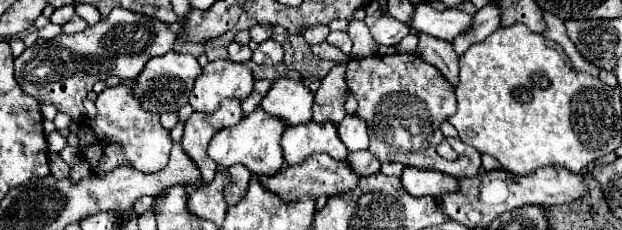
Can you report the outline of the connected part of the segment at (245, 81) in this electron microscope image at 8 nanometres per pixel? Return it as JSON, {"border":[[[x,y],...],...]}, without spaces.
{"border":[[[214,60],[196,78],[190,94],[190,106],[196,112],[218,110],[224,98],[246,100],[254,86],[254,74],[248,64],[234,64],[230,60]]]}

